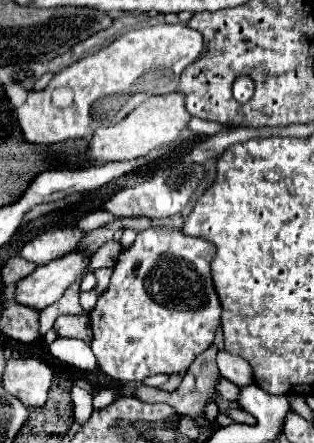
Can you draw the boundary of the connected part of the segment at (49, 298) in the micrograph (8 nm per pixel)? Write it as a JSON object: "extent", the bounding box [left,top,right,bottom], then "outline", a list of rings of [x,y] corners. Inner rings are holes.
{"extent":[16,249,90,311],"outline":[[[86,249],[66,253],[64,257],[58,257],[24,277],[24,281],[16,285],[16,301],[42,311],[58,301],[64,291],[88,269],[88,265],[90,253]]]}

